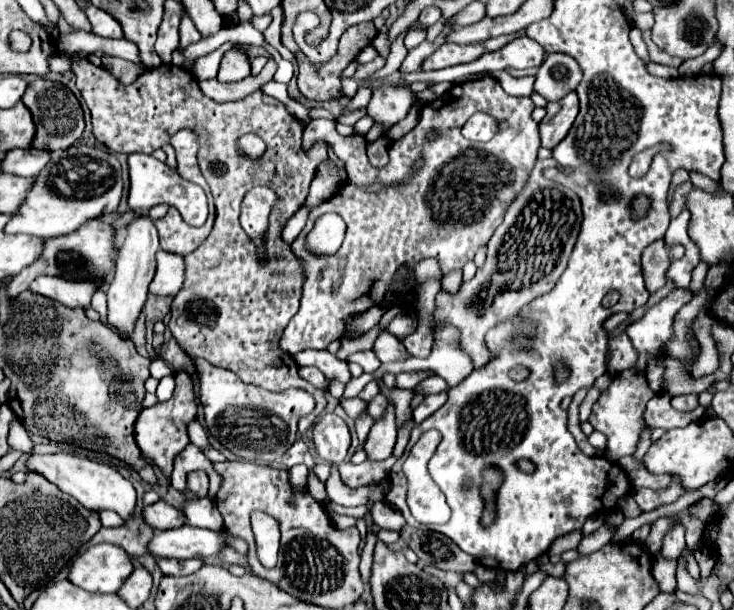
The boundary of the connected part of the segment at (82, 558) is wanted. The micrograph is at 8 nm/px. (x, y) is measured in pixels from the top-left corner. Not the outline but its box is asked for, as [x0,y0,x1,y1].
[69,543,131,593]

